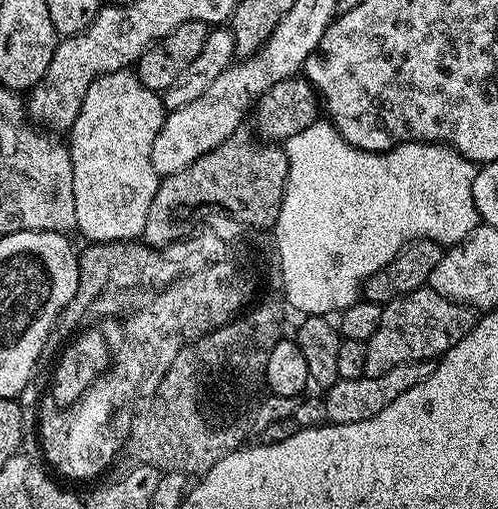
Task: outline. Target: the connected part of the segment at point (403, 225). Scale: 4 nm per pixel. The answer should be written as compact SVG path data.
M318 121L308 128L302 129L301 133L289 137L285 142L289 169L289 184L286 207L283 210L282 222L279 229L279 243L283 253L284 274L286 280L281 285L281 295L286 306L295 311L300 311L300 316L321 315L324 317L334 316L341 313L349 305L358 303L361 298L361 284L373 273L377 273L382 267L387 267L397 253L401 253L409 244L417 239L428 239L434 243L454 245L469 238L472 231L480 226L481 220L475 202L473 201L473 181L475 180L476 164L464 155L454 151L441 143L402 143L391 151L362 151L349 141L339 136L339 131L332 127L330 122Z

